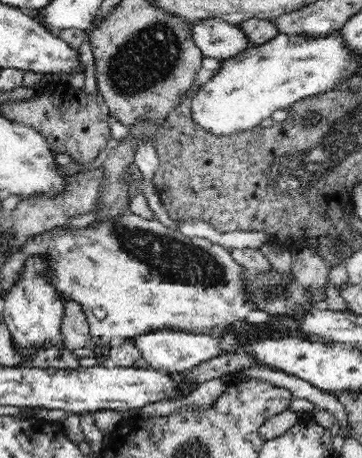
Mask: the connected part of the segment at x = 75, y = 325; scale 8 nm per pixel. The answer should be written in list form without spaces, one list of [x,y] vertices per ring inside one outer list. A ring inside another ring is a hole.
[[[64,301],[64,316],[60,327],[60,335],[64,346],[71,350],[90,346],[92,336],[82,305],[76,301]]]

